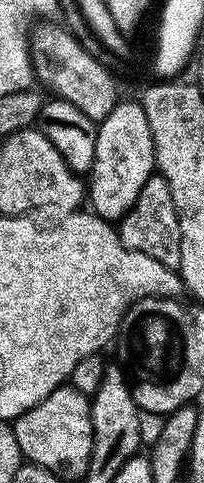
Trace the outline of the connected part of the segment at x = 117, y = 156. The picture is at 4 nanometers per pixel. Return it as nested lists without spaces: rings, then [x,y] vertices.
[[[121,99],[114,106],[114,110],[110,110],[110,114],[105,120],[98,125],[96,129],[96,145],[94,146],[94,158],[96,161],[92,163],[92,170],[86,180],[86,196],[90,201],[91,211],[95,212],[96,215],[101,216],[103,220],[109,222],[119,222],[126,213],[128,213],[134,206],[134,202],[138,202],[138,194],[142,194],[142,186],[146,186],[146,182],[150,179],[153,174],[157,171],[156,166],[156,155],[154,154],[154,138],[150,134],[150,122],[146,122],[146,110],[144,109],[143,103],[137,102],[136,104],[132,100]]]

